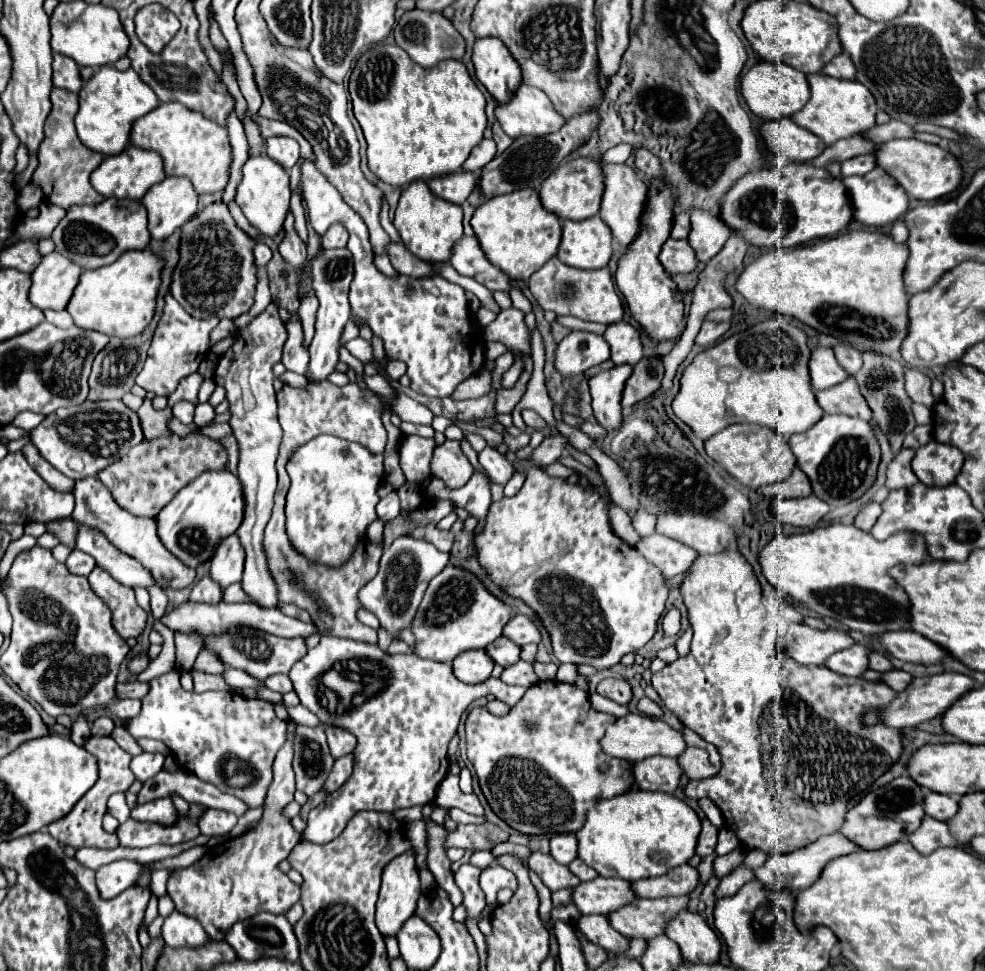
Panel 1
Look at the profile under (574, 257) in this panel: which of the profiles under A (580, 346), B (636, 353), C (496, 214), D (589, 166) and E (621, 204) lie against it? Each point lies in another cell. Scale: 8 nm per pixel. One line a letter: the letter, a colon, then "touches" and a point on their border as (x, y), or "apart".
A: apart
B: apart
C: touches (560, 240)
D: touches (579, 219)
E: touches (607, 225)

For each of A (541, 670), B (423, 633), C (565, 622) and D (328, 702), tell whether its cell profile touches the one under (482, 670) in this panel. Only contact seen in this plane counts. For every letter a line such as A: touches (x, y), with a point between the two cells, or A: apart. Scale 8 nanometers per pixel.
A: apart
B: touches (465, 651)
C: apart
D: touches (465, 681)

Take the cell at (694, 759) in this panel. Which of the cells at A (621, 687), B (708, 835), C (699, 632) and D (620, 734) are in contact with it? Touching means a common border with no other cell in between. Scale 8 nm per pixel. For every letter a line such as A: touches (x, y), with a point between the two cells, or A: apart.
A: apart
B: apart
C: touches (713, 746)
D: touches (685, 743)

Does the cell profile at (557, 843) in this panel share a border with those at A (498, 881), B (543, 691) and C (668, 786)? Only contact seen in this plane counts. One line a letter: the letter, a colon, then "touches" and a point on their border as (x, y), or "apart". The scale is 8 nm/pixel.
A: apart
B: touches (562, 833)
C: apart

